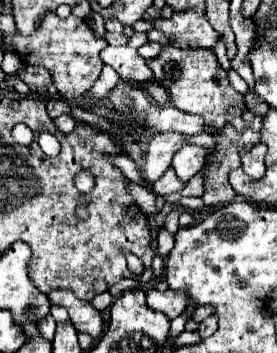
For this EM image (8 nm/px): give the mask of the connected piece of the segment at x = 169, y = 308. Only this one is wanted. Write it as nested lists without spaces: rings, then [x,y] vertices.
[[[170,288],[168,290],[148,290],[146,296],[148,296],[148,306],[152,310],[164,312],[170,320],[180,316],[190,306],[190,300],[188,296],[184,296],[184,292],[172,292]]]

